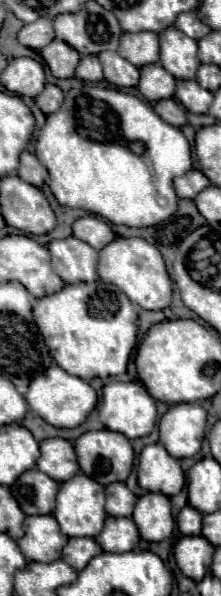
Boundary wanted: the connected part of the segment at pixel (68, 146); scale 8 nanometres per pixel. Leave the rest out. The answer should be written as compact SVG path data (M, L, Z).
M92 84L70 90L62 108L48 116L36 140L36 158L50 172L50 190L60 204L82 208L112 224L124 224L132 228L156 226L168 220L174 214L178 202L172 178L182 176L192 168L190 144L180 128L162 122L148 102L116 88L100 88Z

